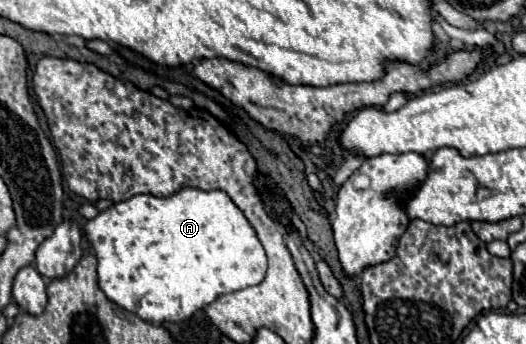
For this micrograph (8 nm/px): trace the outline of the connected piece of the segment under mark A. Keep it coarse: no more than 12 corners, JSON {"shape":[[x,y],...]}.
{"shape":[[221,190],[137,194],[87,220],[99,288],[149,322],[259,284]]}

